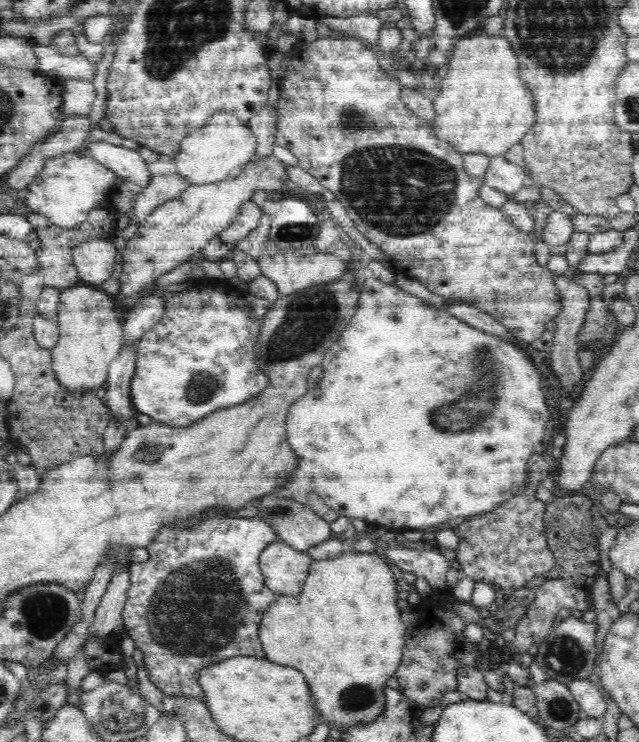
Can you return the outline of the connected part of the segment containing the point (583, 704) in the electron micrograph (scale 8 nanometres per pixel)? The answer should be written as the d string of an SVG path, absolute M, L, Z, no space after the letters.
M588 679L573 680L568 687L577 700L583 717L603 716L608 699L602 688L598 688Z

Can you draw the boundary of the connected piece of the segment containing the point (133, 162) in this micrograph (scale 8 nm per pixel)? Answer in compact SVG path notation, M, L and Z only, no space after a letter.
M93 143L86 146L86 155L108 167L114 174L131 181L135 189L146 188L152 180L148 165L138 150L114 146L107 143Z

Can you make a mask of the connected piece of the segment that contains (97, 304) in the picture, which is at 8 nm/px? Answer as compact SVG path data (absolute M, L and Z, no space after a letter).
M78 286L72 290L62 290L59 294L60 306L57 308L56 323L59 328L59 340L51 349L53 354L53 375L65 390L78 390L78 392L92 392L100 388L109 376L110 364L119 356L120 348L124 346L122 334L123 323L118 320L114 310L112 298L104 294L101 289L92 290L92 286Z

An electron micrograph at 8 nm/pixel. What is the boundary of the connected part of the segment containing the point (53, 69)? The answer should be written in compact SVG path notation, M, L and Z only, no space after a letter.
M34 46L40 62L36 68L53 78L92 80L96 72L96 64L88 60L81 52L76 56L60 54L50 46Z

